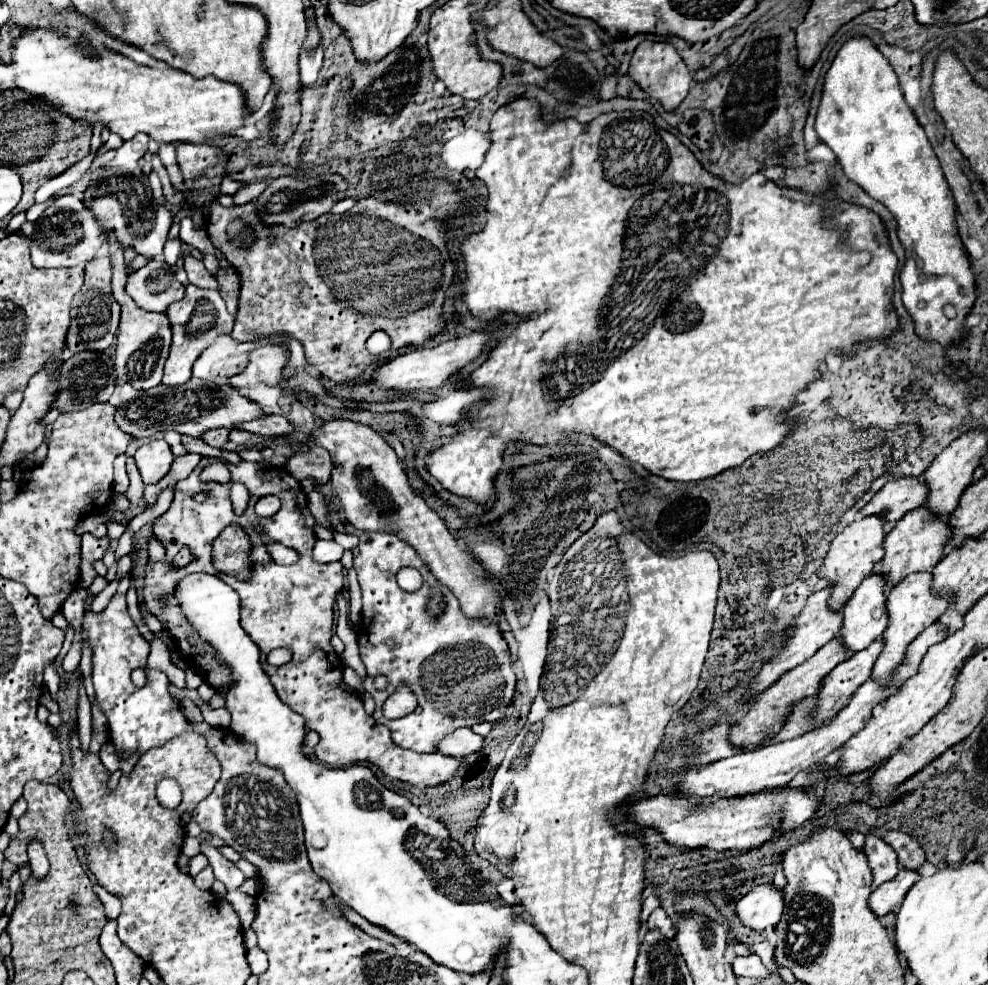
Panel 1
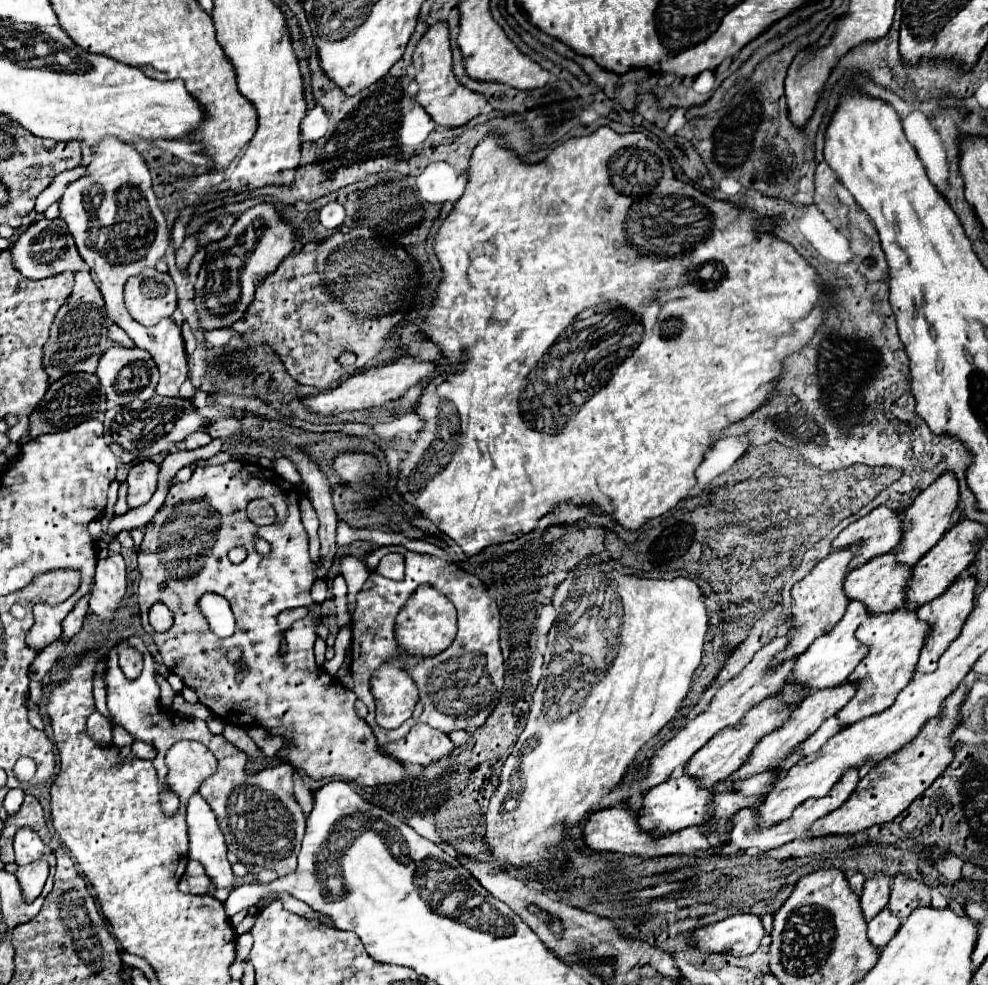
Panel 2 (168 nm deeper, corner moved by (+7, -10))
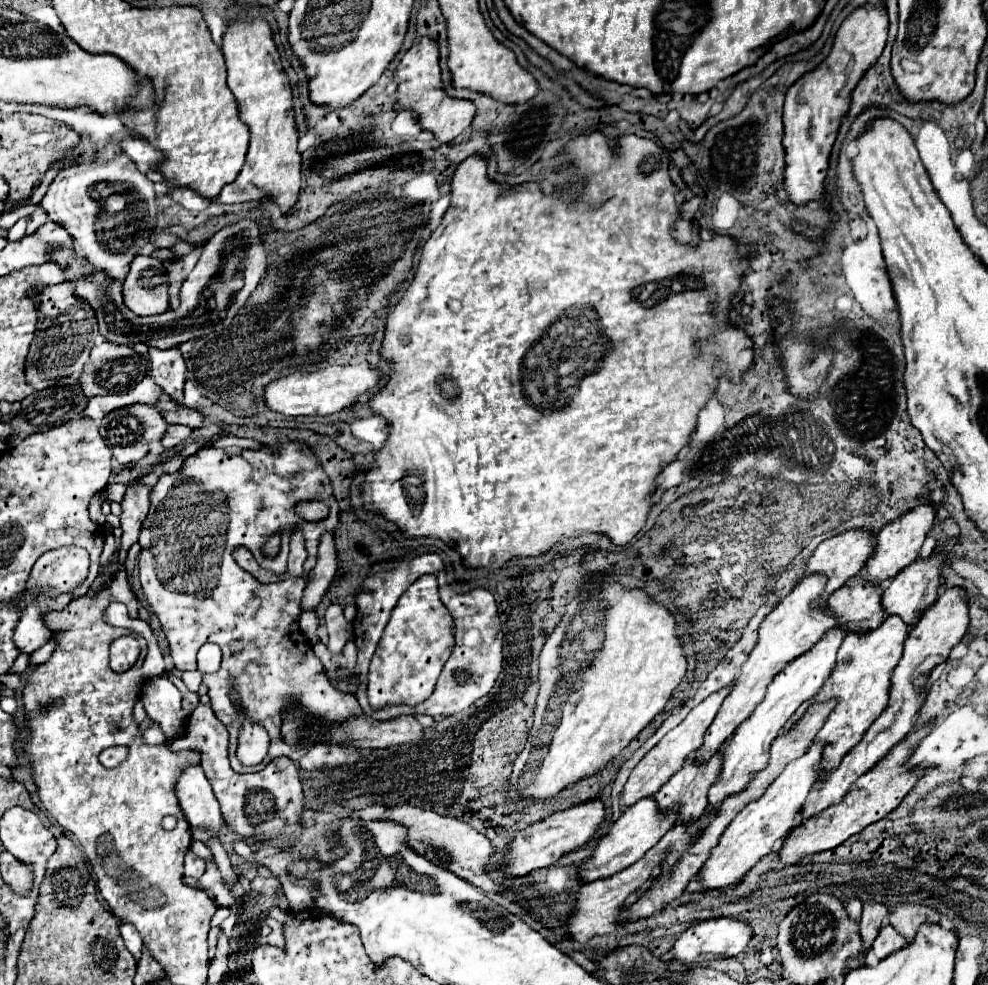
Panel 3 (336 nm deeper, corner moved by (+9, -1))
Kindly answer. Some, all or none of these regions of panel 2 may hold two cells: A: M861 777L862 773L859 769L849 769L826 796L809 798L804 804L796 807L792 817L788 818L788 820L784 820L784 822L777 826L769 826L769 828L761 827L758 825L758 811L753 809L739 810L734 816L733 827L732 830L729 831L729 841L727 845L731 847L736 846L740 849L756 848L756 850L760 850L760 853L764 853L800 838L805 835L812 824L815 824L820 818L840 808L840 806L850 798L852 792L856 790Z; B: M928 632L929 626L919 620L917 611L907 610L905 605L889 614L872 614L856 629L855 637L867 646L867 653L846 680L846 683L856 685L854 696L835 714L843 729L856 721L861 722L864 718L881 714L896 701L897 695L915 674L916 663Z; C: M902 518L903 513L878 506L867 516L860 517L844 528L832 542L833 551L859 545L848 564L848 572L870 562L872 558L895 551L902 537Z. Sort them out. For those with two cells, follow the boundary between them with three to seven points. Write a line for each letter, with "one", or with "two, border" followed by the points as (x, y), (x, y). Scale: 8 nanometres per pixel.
A: one
B: one
C: one

